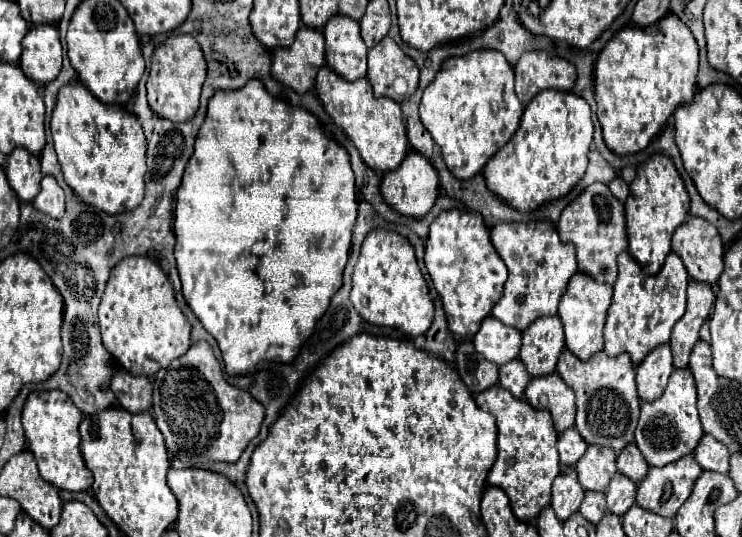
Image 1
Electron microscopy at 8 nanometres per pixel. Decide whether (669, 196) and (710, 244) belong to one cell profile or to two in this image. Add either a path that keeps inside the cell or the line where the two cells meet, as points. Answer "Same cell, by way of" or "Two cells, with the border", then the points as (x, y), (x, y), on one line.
Two cells, with the border (672, 251), (671, 242), (673, 234), (681, 224), (686, 222), (690, 215)

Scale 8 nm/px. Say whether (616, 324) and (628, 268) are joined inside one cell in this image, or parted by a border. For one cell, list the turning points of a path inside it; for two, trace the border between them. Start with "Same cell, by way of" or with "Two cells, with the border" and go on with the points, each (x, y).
Same cell, by way of (612, 318), (622, 310), (619, 299)

